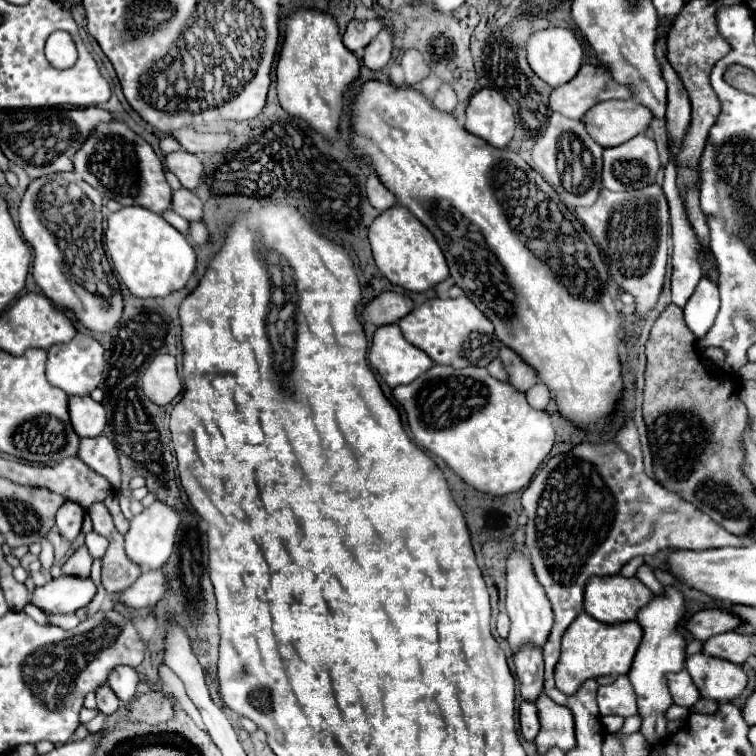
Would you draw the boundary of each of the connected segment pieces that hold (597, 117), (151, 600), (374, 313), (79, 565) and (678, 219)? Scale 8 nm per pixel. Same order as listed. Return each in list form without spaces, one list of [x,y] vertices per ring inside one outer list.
[[[637,100],[599,102],[583,118],[591,138],[603,148],[619,146],[635,138],[649,128],[651,120],[651,110]]]
[[[147,570],[143,572],[131,588],[123,594],[111,594],[111,600],[117,604],[123,604],[131,610],[155,606],[163,596],[167,594],[167,578],[161,570]]]
[[[383,292],[367,304],[363,318],[367,322],[373,322],[375,326],[383,326],[383,324],[395,324],[411,310],[413,310],[413,300],[409,296],[397,292]]]
[[[83,545],[67,560],[62,567],[62,572],[66,575],[89,578],[89,574],[91,574],[91,562],[93,562],[93,558],[87,552],[85,545]]]
[[[669,154],[669,164],[665,168],[665,182],[663,182],[663,192],[669,200],[669,212],[671,212],[671,226],[673,226],[673,274],[671,274],[671,292],[673,292],[673,304],[685,306],[691,294],[695,292],[695,286],[701,278],[701,264],[699,264],[699,244],[695,242],[697,236],[693,232],[693,226],[689,224],[685,216],[683,202],[679,202],[679,194],[675,188],[675,178],[677,178],[677,168],[673,162],[673,156]]]

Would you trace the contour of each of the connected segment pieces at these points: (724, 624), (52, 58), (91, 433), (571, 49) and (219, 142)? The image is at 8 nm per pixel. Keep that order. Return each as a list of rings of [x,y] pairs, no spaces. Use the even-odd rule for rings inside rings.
[[[719,608],[713,610],[701,610],[697,614],[693,614],[687,622],[685,622],[685,630],[697,638],[697,640],[709,640],[715,634],[723,634],[723,632],[731,632],[739,626],[739,620]]]
[[[55,31],[47,39],[45,56],[51,65],[63,70],[75,64],[78,53],[71,36],[67,32]]]
[[[71,396],[69,414],[73,428],[81,438],[95,438],[103,434],[103,428],[107,424],[105,408],[91,396]]]
[[[547,28],[527,42],[527,60],[533,72],[557,88],[575,78],[583,64],[583,46],[571,30]]]
[[[191,126],[171,132],[171,136],[183,146],[183,150],[191,154],[203,154],[203,152],[225,152],[229,146],[227,134],[199,134]]]

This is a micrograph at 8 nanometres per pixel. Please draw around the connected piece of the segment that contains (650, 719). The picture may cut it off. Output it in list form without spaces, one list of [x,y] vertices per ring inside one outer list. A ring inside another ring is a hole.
[[[665,588],[665,596],[655,596],[645,608],[639,610],[637,622],[643,628],[643,640],[635,654],[631,672],[627,674],[635,690],[638,714],[641,716],[641,736],[649,744],[659,744],[667,736],[665,712],[673,704],[665,674],[685,668],[685,636],[679,624],[685,620],[685,600],[675,588]]]

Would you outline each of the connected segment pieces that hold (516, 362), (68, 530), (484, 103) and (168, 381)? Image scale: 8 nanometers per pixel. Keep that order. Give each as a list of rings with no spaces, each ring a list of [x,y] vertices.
[[[503,346],[499,352],[499,358],[503,360],[507,372],[509,372],[509,382],[511,386],[515,386],[521,392],[527,392],[533,384],[537,384],[537,372],[511,348]]]
[[[65,500],[65,504],[59,508],[57,518],[55,518],[59,534],[73,542],[79,536],[79,532],[81,532],[83,516],[85,516],[85,508],[83,506],[79,506],[73,500]]]
[[[483,88],[471,96],[465,120],[467,132],[495,148],[505,148],[513,138],[515,126],[515,112],[497,90]]]
[[[159,354],[143,374],[143,388],[151,402],[159,406],[171,404],[181,394],[181,380],[177,376],[175,358]]]

